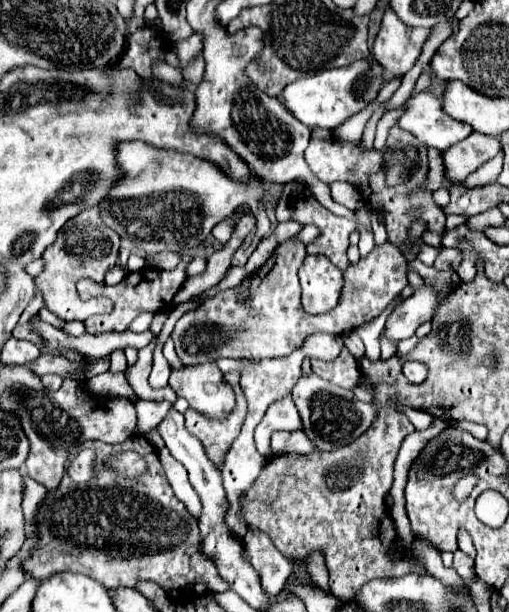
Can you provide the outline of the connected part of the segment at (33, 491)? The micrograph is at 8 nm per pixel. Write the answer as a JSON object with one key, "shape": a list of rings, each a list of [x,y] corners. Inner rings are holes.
{"shape":[[[24,478],[24,484],[26,484],[26,492],[24,492],[24,502],[22,502],[22,508],[24,508],[24,518],[26,518],[26,524],[34,524],[34,510],[38,510],[38,502],[42,502],[42,498],[46,498],[48,490],[42,488],[38,482],[34,482],[32,478]]]}

